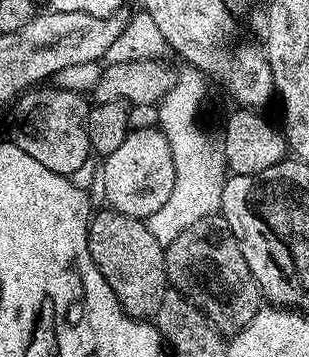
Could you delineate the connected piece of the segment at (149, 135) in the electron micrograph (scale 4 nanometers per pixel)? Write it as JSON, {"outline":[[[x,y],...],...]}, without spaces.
{"outline":[[[151,127],[151,129],[132,128],[131,132],[127,134],[125,143],[121,143],[121,147],[117,147],[117,151],[110,153],[102,164],[103,193],[107,196],[106,204],[110,208],[116,209],[118,213],[146,219],[149,215],[161,211],[161,207],[165,207],[169,195],[173,195],[173,183],[175,182],[173,151],[169,151],[169,143],[157,127]]]}

